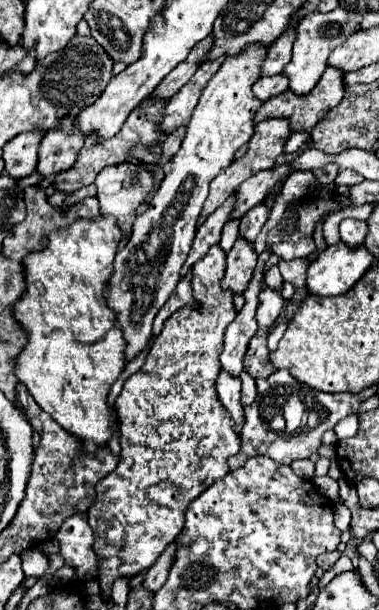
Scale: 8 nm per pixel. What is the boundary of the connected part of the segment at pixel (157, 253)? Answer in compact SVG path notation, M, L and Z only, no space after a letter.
M248 46L238 58L226 58L220 70L204 88L200 102L186 128L180 150L170 162L170 170L160 182L152 204L134 220L128 244L114 258L114 272L108 278L104 300L116 312L116 322L126 340L124 356L134 360L146 346L152 334L152 320L166 304L180 280L180 268L192 248L196 222L202 204L208 196L208 184L234 162L240 146L248 144L254 134L252 118L260 108L252 94L254 80L260 78L260 66L268 46Z

